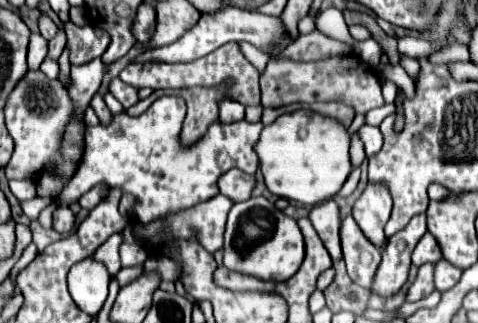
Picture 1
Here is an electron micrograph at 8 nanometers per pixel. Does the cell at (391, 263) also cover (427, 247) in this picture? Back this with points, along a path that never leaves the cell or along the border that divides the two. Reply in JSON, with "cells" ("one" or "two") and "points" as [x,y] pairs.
{"cells":"two","points":[[411,264],[412,252],[427,231]]}

